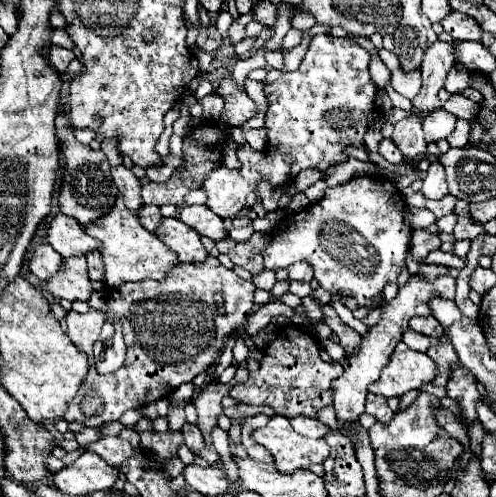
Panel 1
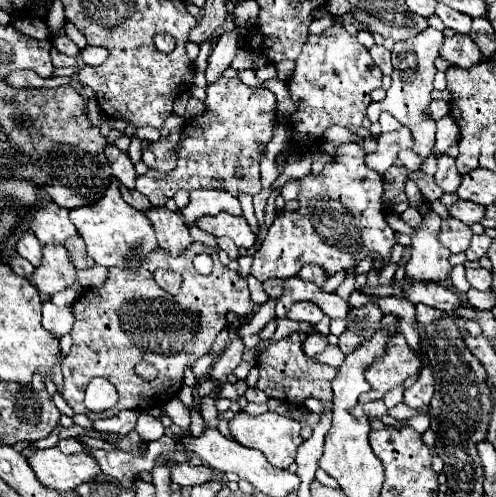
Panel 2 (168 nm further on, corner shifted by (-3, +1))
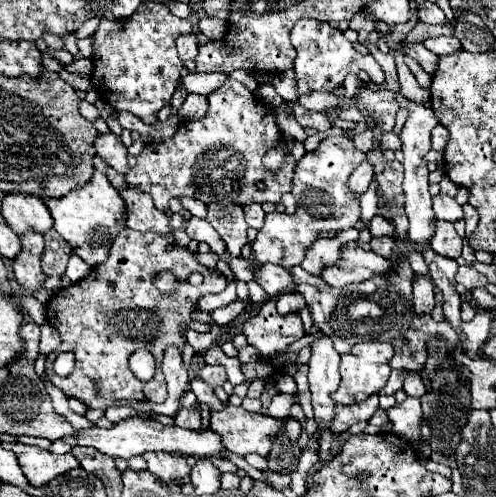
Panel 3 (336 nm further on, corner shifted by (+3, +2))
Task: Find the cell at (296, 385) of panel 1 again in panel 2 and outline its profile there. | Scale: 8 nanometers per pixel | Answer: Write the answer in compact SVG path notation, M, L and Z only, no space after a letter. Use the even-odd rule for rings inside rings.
M294 332L282 340L272 342L268 348L264 348L256 364L260 368L260 380L258 380L258 390L262 390L268 398L278 398L286 404L304 404L306 396L314 396L320 402L330 402L332 398L332 388L330 388L330 378L336 376L336 368L332 366L322 366L316 364L310 356L304 354L302 344L306 340L304 332Z

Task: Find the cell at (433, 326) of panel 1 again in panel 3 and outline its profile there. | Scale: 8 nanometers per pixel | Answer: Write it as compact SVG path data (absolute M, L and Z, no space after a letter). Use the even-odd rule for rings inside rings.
M416 277L414 281L414 313L426 315L434 309L434 291L428 277Z

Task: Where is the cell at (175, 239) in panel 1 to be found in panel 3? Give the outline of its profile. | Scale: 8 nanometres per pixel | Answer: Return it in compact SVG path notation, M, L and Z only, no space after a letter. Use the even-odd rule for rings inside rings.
M128 187L120 191L122 199L128 205L128 221L126 225L136 231L154 231L160 235L172 233L168 215L164 211L158 211L152 203L152 197L148 193L142 193L134 187Z

